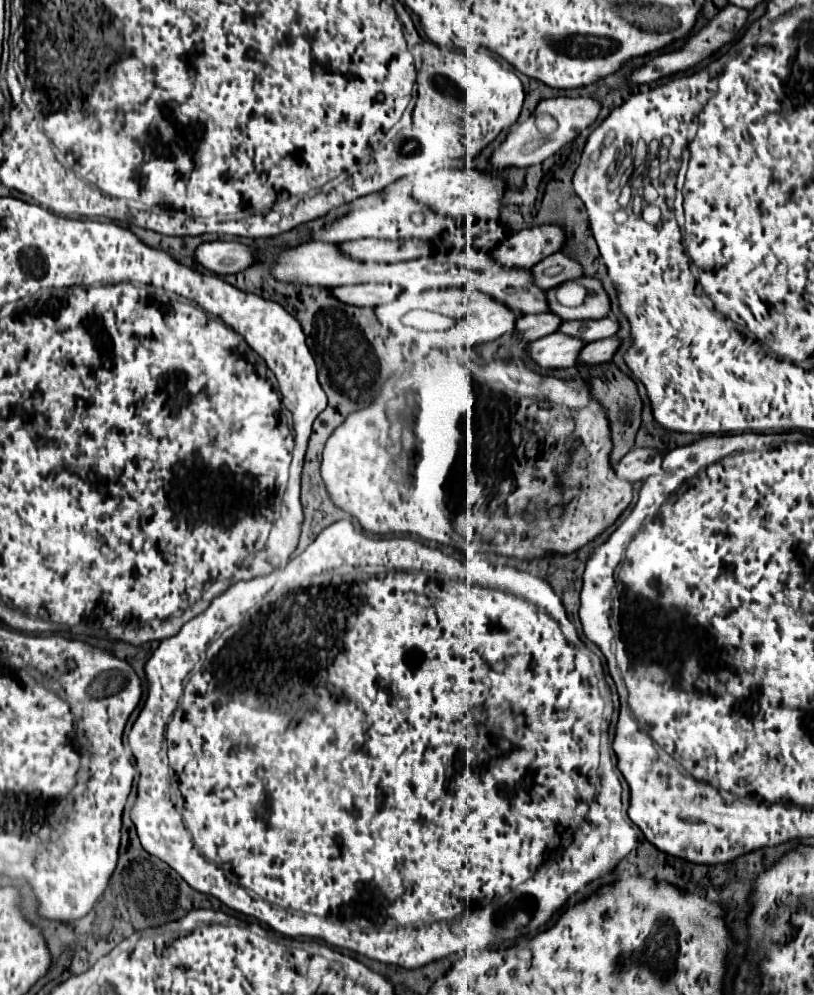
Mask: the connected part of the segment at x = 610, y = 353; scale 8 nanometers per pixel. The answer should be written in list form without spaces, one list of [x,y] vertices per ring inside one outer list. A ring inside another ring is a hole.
[[[618,337],[592,341],[592,343],[588,343],[582,349],[580,363],[606,363],[606,361],[610,361],[614,357],[618,347],[620,347],[620,339]]]

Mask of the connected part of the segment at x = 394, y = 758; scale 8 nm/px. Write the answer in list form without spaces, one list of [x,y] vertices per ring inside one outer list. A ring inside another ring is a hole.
[[[342,519],[342,521],[336,521],[330,527],[326,527],[314,539],[314,543],[310,543],[304,553],[300,553],[298,557],[290,559],[286,563],[286,567],[274,569],[266,577],[256,577],[256,579],[250,579],[250,581],[234,583],[228,591],[215,598],[204,613],[200,613],[198,617],[188,621],[178,631],[178,635],[174,635],[170,639],[164,639],[158,645],[158,649],[154,651],[154,655],[148,659],[148,663],[144,665],[144,673],[146,673],[146,681],[148,681],[148,697],[146,697],[144,707],[142,707],[142,711],[140,711],[138,719],[134,721],[134,725],[130,729],[130,735],[128,735],[128,745],[130,745],[130,751],[132,751],[134,759],[136,759],[136,767],[140,771],[138,795],[136,795],[136,801],[132,805],[130,819],[132,819],[134,827],[136,827],[136,833],[140,837],[142,847],[150,855],[154,855],[154,857],[162,859],[164,863],[168,863],[192,889],[196,889],[200,893],[206,893],[206,895],[214,895],[226,907],[230,907],[230,909],[234,909],[238,913],[256,917],[258,921],[262,921],[270,929],[274,929],[276,933],[282,933],[286,937],[316,937],[316,939],[326,941],[328,945],[334,945],[334,947],[340,947],[340,949],[348,949],[348,951],[360,953],[360,955],[364,955],[368,959],[374,959],[374,961],[380,961],[380,963],[388,963],[388,965],[406,967],[406,969],[422,967],[422,965],[426,965],[430,961],[446,957],[446,921],[460,921],[462,933],[468,937],[468,941],[472,941],[472,951],[482,949],[482,947],[490,947],[490,945],[494,945],[494,941],[516,939],[520,935],[532,935],[532,933],[538,931],[538,927],[542,927],[552,917],[552,913],[558,907],[562,907],[568,901],[568,897],[572,893],[576,893],[578,889],[582,889],[590,881],[598,879],[602,873],[614,869],[616,863],[634,849],[636,833],[634,833],[634,829],[630,825],[630,819],[626,817],[626,813],[622,809],[622,786],[619,772],[612,761],[613,750],[608,728],[614,712],[614,706],[610,688],[605,681],[601,660],[579,638],[578,631],[574,629],[574,625],[568,621],[568,617],[564,613],[560,597],[552,591],[552,587],[544,579],[512,569],[511,565],[506,563],[508,560],[506,557],[496,554],[476,555],[479,552],[476,551],[476,548],[472,548],[474,547],[472,542],[475,541],[467,541],[469,542],[463,545],[463,552],[458,555],[461,559],[458,559],[456,554],[444,555],[440,549],[426,547],[426,545],[422,545],[418,541],[412,541],[412,539],[406,539],[406,537],[382,539],[382,537],[368,535],[356,523],[352,523],[350,519]],[[165,731],[168,758],[167,754],[162,754],[162,742]],[[171,769],[174,769],[174,773],[178,775],[178,791],[180,791],[184,802],[175,801],[174,797],[172,797],[170,791],[172,788],[170,787]]]

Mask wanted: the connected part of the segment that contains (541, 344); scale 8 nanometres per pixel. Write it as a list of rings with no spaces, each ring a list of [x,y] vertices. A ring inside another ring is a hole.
[[[564,333],[546,335],[528,345],[530,357],[544,369],[572,367],[578,363],[578,353],[586,343],[576,337],[566,337]]]

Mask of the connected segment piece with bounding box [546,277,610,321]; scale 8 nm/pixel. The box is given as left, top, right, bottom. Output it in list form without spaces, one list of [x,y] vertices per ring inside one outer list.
[[[582,277],[578,279],[582,285],[588,287],[588,297],[580,307],[566,307],[556,299],[556,289],[548,289],[548,305],[550,311],[556,313],[558,317],[562,317],[564,321],[572,321],[572,319],[602,319],[608,317],[610,313],[610,297],[606,293],[606,289],[602,287],[602,283],[598,279],[592,277]]]

